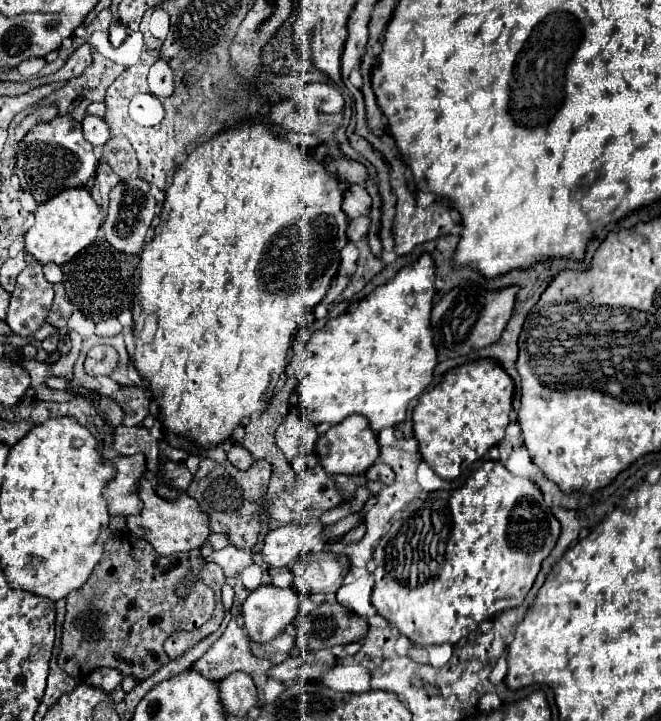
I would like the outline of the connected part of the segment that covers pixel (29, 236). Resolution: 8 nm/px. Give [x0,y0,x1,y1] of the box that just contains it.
[26,188,104,264]

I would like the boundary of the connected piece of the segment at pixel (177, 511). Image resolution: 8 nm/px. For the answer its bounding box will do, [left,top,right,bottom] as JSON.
[126,480,210,556]

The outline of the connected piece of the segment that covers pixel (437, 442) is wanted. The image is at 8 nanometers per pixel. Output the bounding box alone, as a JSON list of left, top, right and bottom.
[412,359,514,480]

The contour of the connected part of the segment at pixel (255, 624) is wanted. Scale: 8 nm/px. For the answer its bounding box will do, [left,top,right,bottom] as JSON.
[242,586,298,644]

